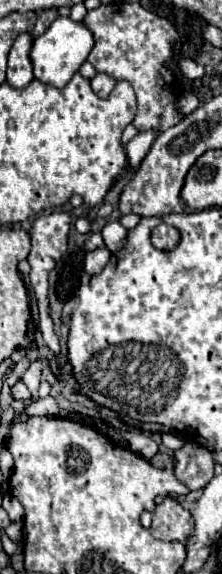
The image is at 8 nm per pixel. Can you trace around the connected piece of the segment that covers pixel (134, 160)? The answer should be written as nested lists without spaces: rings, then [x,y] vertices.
[[[149,130],[149,132],[141,132],[137,134],[125,148],[125,154],[127,154],[127,166],[131,170],[137,170],[141,166],[141,160],[147,156],[153,140],[155,140],[157,132],[155,130]]]

